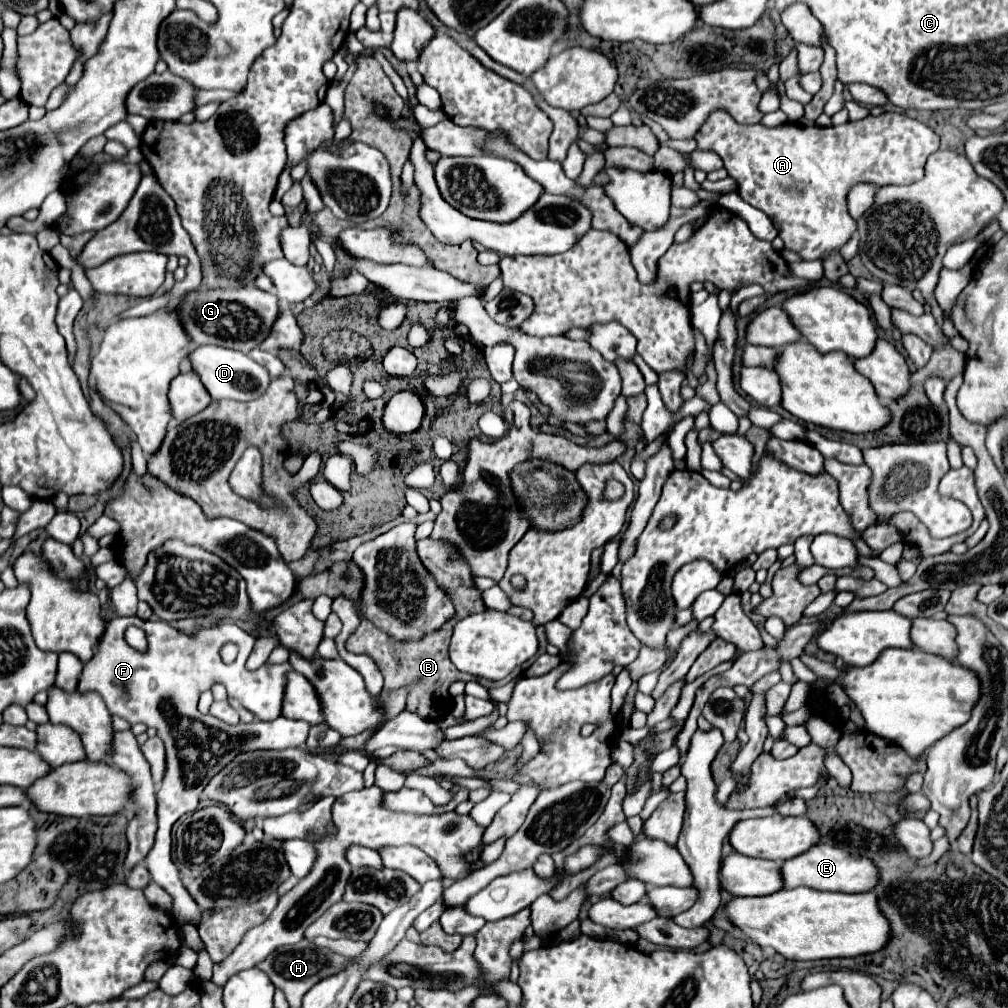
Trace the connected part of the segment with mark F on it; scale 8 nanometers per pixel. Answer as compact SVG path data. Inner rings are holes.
M137 616L115 618L107 624L103 638L97 642L95 654L85 664L79 678L81 690L97 690L109 712L125 718L131 726L143 722L157 728L157 736L163 740L167 750L167 768L157 792L157 818L159 830L155 846L145 858L153 882L157 882L165 892L173 896L173 916L179 922L201 922L201 908L185 890L179 878L179 868L171 860L171 828L187 812L195 812L199 804L199 794L209 784L209 780L219 774L231 758L231 742L217 740L217 718L205 716L197 710L197 700L203 690L213 684L223 682L229 696L239 701L249 712L259 716L259 720L273 720L281 716L285 680L293 670L289 662L283 664L263 664L259 670L247 670L245 662L251 654L251 636L231 622L221 622L213 628L203 628L189 636L179 632L161 620L143 622ZM137 626L147 634L149 652L139 654L125 642L125 630ZM225 642L235 642L239 646L239 656L233 664L225 664L219 650Z

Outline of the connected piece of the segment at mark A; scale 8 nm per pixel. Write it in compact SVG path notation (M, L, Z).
M719 108L707 116L705 124L695 134L695 142L697 150L713 150L723 160L725 170L739 184L739 196L747 204L763 210L779 230L779 238L785 242L785 248L799 252L803 260L817 260L839 250L857 230L855 220L847 212L847 194L855 184L869 182L877 188L889 184L913 184L923 178L927 158L939 150L939 136L929 126L893 112L827 128L797 126L793 122L769 128L763 124L739 124L727 110Z

